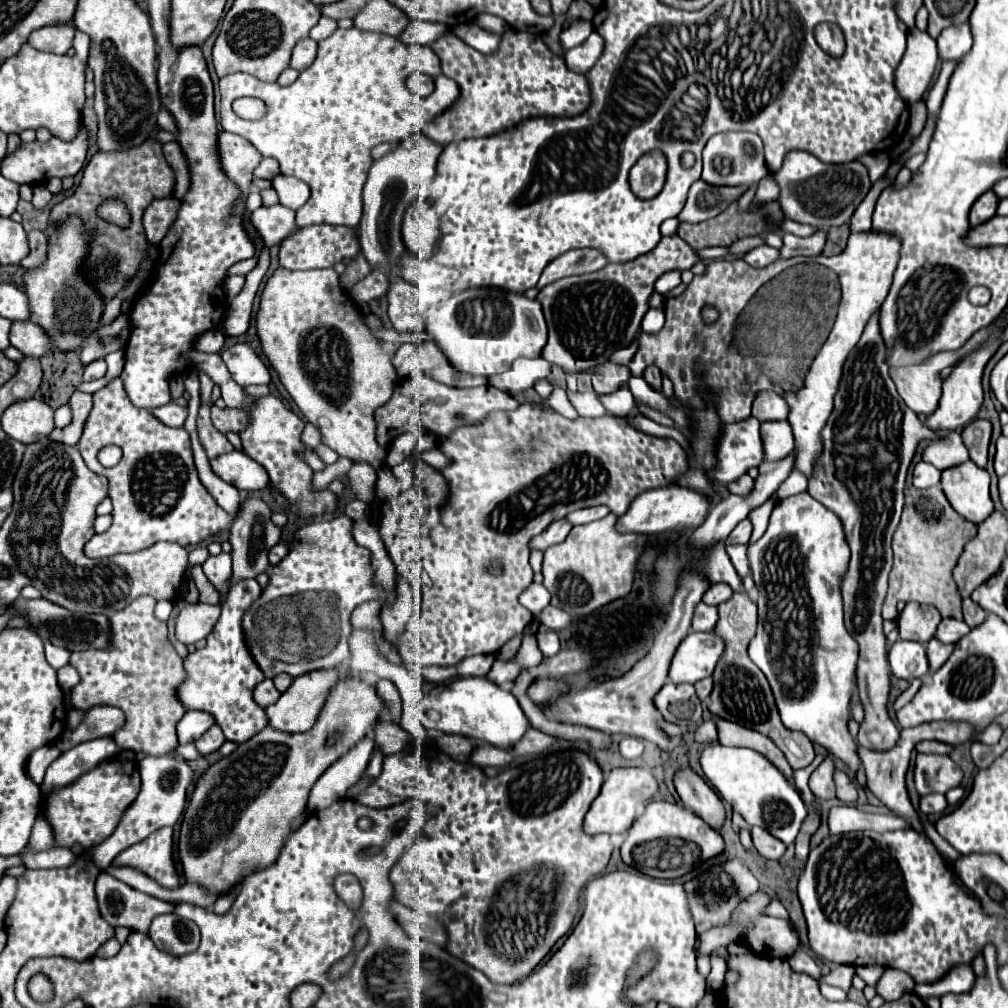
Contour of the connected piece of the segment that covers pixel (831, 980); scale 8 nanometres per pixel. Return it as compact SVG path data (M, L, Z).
M833 966L833 968L835 968L835 970L831 970L829 974L821 976L821 982L839 986L839 988L843 988L845 992L849 992L849 988L851 988L851 978L853 978L855 970L853 970L851 966Z

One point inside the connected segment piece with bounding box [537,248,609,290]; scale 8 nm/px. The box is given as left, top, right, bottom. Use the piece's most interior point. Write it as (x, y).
(583, 260)

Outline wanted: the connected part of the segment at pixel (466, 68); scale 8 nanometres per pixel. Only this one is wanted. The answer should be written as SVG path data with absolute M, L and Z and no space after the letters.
M507 30L499 52L491 56L473 50L451 32L435 40L431 48L441 58L443 74L461 84L459 104L439 114L425 128L425 134L439 146L469 138L497 136L527 118L579 116L591 106L587 76L569 70L563 56L551 52L537 34Z

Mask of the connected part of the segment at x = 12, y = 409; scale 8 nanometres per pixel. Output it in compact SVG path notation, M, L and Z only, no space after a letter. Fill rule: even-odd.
M29 398L11 404L5 410L1 424L7 436L23 444L31 444L51 434L51 430L55 428L53 414L55 412L49 408L49 404L37 398Z

